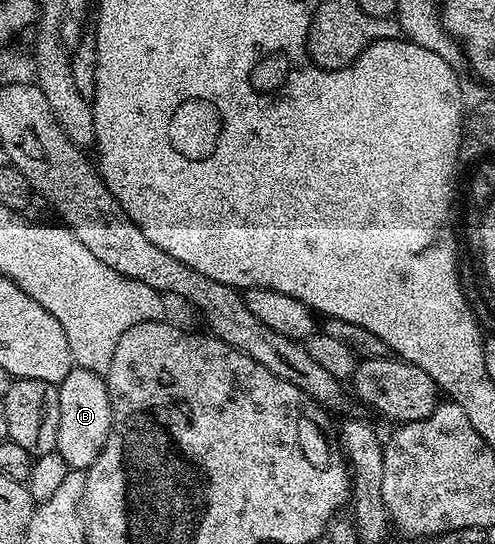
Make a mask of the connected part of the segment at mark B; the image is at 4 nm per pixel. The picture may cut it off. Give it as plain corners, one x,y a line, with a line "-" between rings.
78,366
59,384
60,416
58,417
58,441
56,450
70,469
87,469
94,465
98,453
106,445
106,437
112,424
112,406
108,396
105,376
96,375

